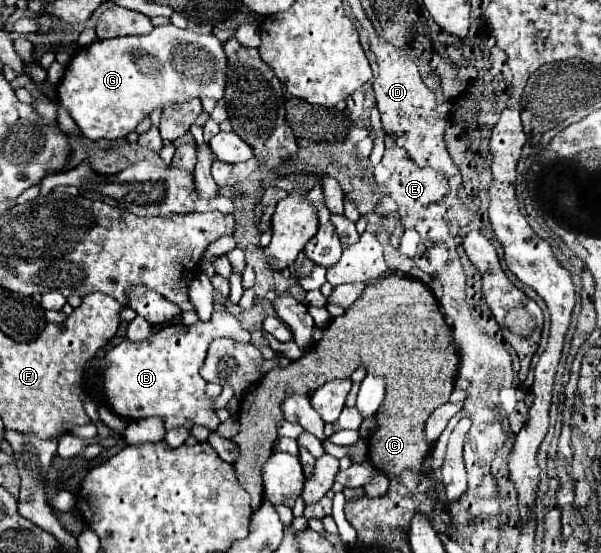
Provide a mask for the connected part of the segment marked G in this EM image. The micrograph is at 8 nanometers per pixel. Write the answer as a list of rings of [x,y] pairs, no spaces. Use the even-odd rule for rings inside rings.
[[[171,23],[141,37],[113,37],[81,49],[59,81],[59,103],[87,139],[123,139],[155,109],[187,103],[191,97],[223,101],[227,55],[215,35],[193,33]]]

